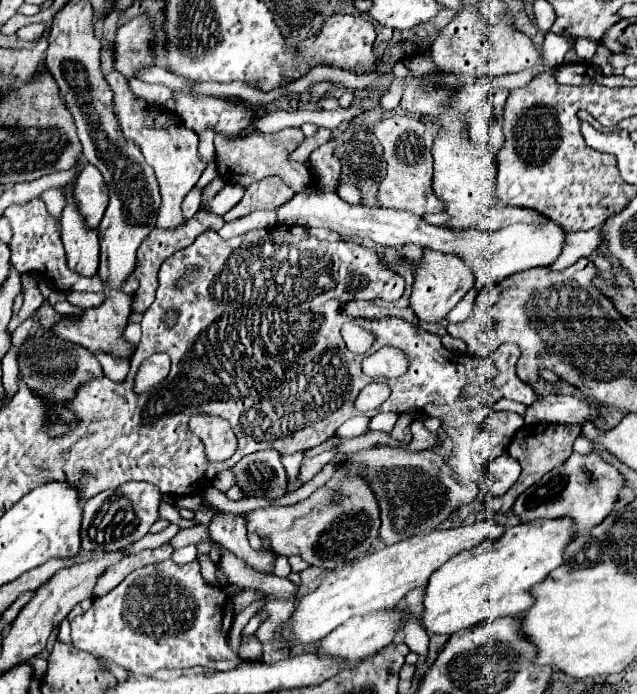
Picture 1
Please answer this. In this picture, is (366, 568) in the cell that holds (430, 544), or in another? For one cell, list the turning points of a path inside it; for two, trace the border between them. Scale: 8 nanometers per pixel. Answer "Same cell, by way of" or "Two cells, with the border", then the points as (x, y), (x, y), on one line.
Same cell, by way of (401, 566)

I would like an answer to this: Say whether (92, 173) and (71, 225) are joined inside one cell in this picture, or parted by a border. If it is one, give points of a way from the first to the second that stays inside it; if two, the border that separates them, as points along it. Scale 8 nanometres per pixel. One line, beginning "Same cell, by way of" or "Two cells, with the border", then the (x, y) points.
Two cells, with the border (83, 167), (80, 177), (76, 180), (73, 195), (80, 212), (87, 216), (88, 224), (97, 227)

